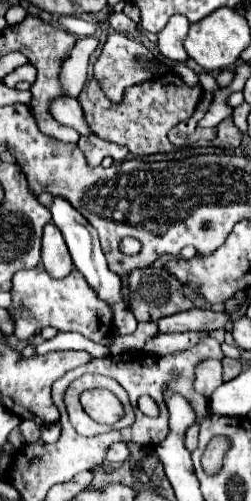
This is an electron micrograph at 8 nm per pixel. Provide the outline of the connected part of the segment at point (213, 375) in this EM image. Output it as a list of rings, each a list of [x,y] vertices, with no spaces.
[[[204,359],[194,369],[194,391],[198,391],[204,397],[210,397],[212,391],[222,385],[222,365],[216,359]]]

